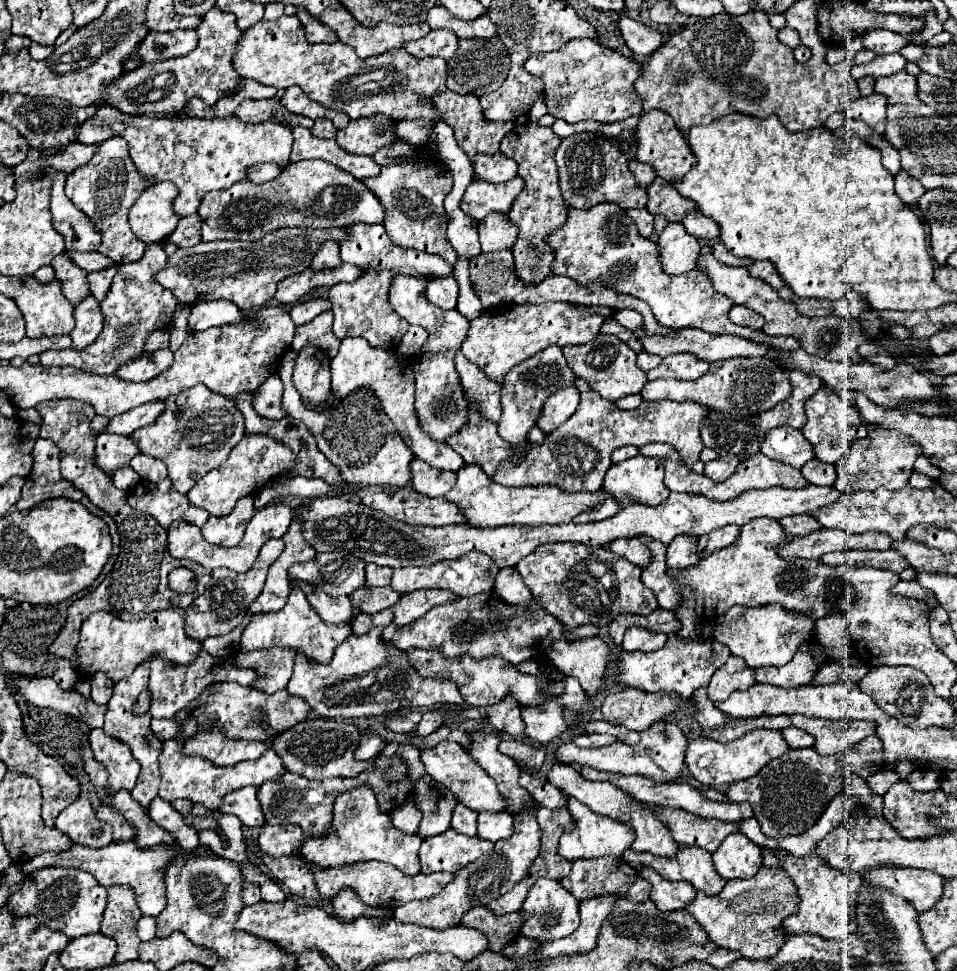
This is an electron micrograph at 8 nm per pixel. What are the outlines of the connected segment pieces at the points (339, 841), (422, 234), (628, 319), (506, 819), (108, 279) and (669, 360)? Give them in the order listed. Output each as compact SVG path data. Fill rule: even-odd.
M356 787L352 791L344 791L340 799L334 803L332 817L332 835L324 835L324 839L306 839L300 847L302 857L320 869L344 867L360 861L382 861L398 867L404 875L420 873L420 835L406 835L392 825L392 819L380 813L374 791L370 787Z
M392 163L388 167L380 167L380 175L372 179L364 179L364 185L374 191L374 195L384 203L384 227L390 239L398 247L410 247L418 251L426 251L442 257L446 263L456 263L456 251L446 239L446 223L444 223L444 207L442 201L452 189L452 173L442 163L412 163L398 165Z
M620 309L620 313L614 313L620 325L624 325L630 331L636 331L636 327L642 327L642 315L632 309Z
M500 811L500 813L480 813L478 815L478 837L488 841L500 841L508 839L514 833L512 813Z
M112 265L112 267L104 269L104 271L88 273L90 291L92 291L92 295L94 295L98 301L102 301L102 299L106 297L108 289L110 289L110 283L112 283L112 279L114 279L114 275L116 275L116 271L118 271L118 265Z
M688 353L666 357L656 369L648 371L648 379L698 379L710 369L710 363L694 359Z

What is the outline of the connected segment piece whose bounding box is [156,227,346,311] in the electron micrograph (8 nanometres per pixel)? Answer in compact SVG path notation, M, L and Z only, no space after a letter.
M284 227L284 229L278 229L274 233L268 233L260 241L198 243L198 245L188 247L188 249L178 249L174 255L170 255L168 263L166 263L166 269L156 275L156 283L160 283L164 289L172 291L174 297L178 299L178 303L184 303L184 305L194 305L194 301L228 299L234 305L238 305L238 309L242 309L242 311L254 311L258 307L268 305L274 299L276 285L284 277L296 275L296 273L308 269L314 253L328 239L342 241L342 239L346 239L346 231L344 229L298 229L298 227L290 229L290 227Z

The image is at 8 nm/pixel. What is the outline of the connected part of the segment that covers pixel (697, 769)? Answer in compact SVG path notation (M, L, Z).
M754 729L746 733L742 739L730 741L730 743L718 743L712 739L698 737L692 741L686 749L686 767L690 775L700 781L706 787L724 787L728 783L750 779L756 775L764 765L768 765L772 759L784 755L788 751L788 743L784 741L780 731L768 731L768 729Z

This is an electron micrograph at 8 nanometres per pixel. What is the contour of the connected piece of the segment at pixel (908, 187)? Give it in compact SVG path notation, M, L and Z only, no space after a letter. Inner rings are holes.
M904 169L896 173L896 195L906 203L906 205L914 205L922 195L924 195L924 187L918 179L912 179L912 175L908 175Z

